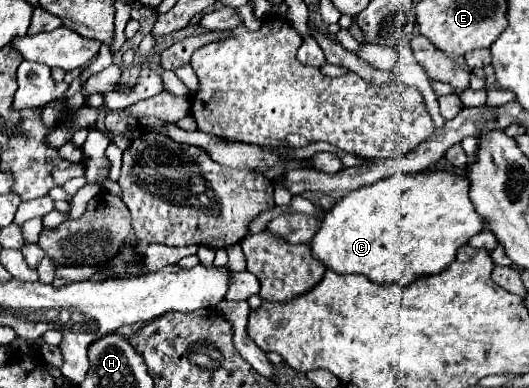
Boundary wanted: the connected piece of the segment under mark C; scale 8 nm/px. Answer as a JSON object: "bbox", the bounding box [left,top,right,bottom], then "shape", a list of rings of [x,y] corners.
{"bbox":[311,170,485,286],"shape":[[[447,170],[395,174],[371,186],[361,186],[325,214],[319,232],[311,240],[313,256],[337,274],[363,274],[377,284],[407,286],[419,276],[439,274],[455,260],[457,250],[485,228],[469,198],[469,188],[471,180],[467,176],[455,176]]]}

